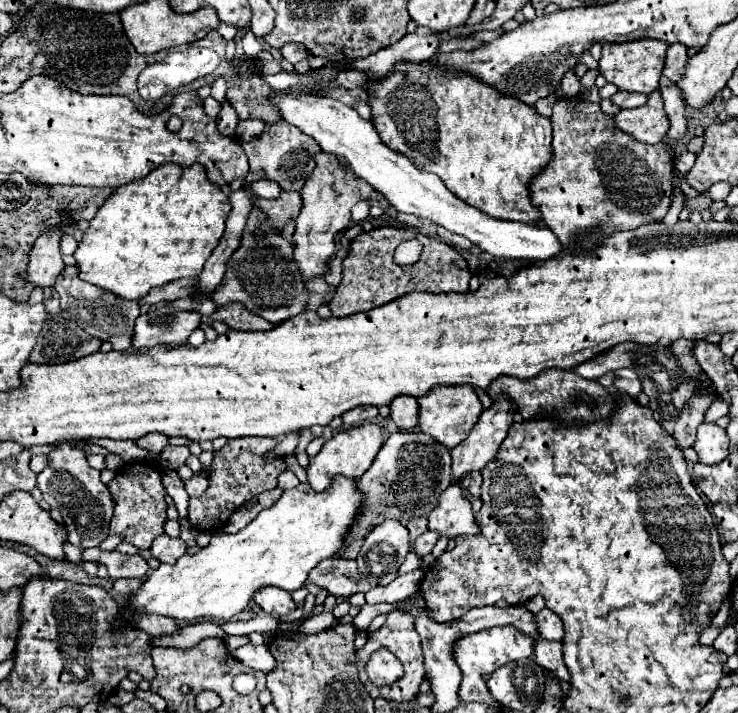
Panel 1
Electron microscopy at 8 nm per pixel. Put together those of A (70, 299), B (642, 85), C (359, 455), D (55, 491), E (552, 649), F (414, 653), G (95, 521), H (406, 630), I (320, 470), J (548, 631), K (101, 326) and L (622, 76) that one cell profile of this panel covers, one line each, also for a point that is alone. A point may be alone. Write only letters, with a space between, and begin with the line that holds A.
A K
B L
C I
D G
E
F H
J

